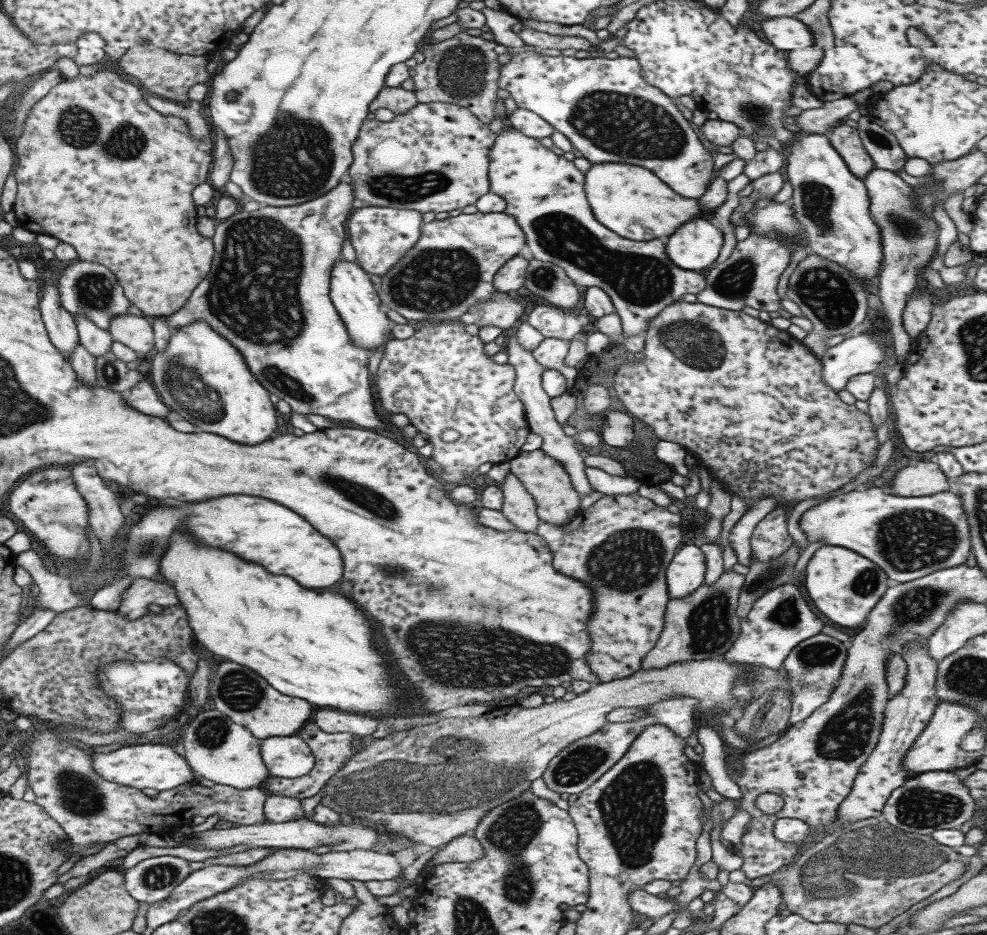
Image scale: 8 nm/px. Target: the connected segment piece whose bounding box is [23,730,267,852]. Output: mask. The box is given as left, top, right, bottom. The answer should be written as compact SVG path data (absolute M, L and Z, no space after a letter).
M50 730L38 731L29 741L23 777L35 795L33 802L63 829L74 847L85 852L101 849L116 838L139 833L166 833L175 826L191 825L195 815L219 815L221 820L235 825L265 822L262 806L267 794L259 786L237 790L224 785L203 787L189 782L159 791L155 797L147 797L136 788L103 780L91 768L89 752L57 739Z

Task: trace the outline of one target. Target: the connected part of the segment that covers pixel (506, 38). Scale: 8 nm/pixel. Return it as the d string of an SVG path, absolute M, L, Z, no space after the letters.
M481 8L484 16L485 26L493 35L493 41L505 48L523 47L525 43L521 41L518 34L512 32L511 26L520 22L516 17L510 16L504 10L491 10L491 8Z

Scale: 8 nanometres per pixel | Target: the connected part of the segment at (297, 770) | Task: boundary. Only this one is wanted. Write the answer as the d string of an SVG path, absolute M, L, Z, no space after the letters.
M296 735L258 739L258 745L260 757L271 776L297 778L312 769L314 756Z

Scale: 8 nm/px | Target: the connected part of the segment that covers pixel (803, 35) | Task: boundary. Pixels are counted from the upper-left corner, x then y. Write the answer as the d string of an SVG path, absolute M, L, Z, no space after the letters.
M793 17L766 18L760 30L770 46L785 53L813 47L809 28Z

